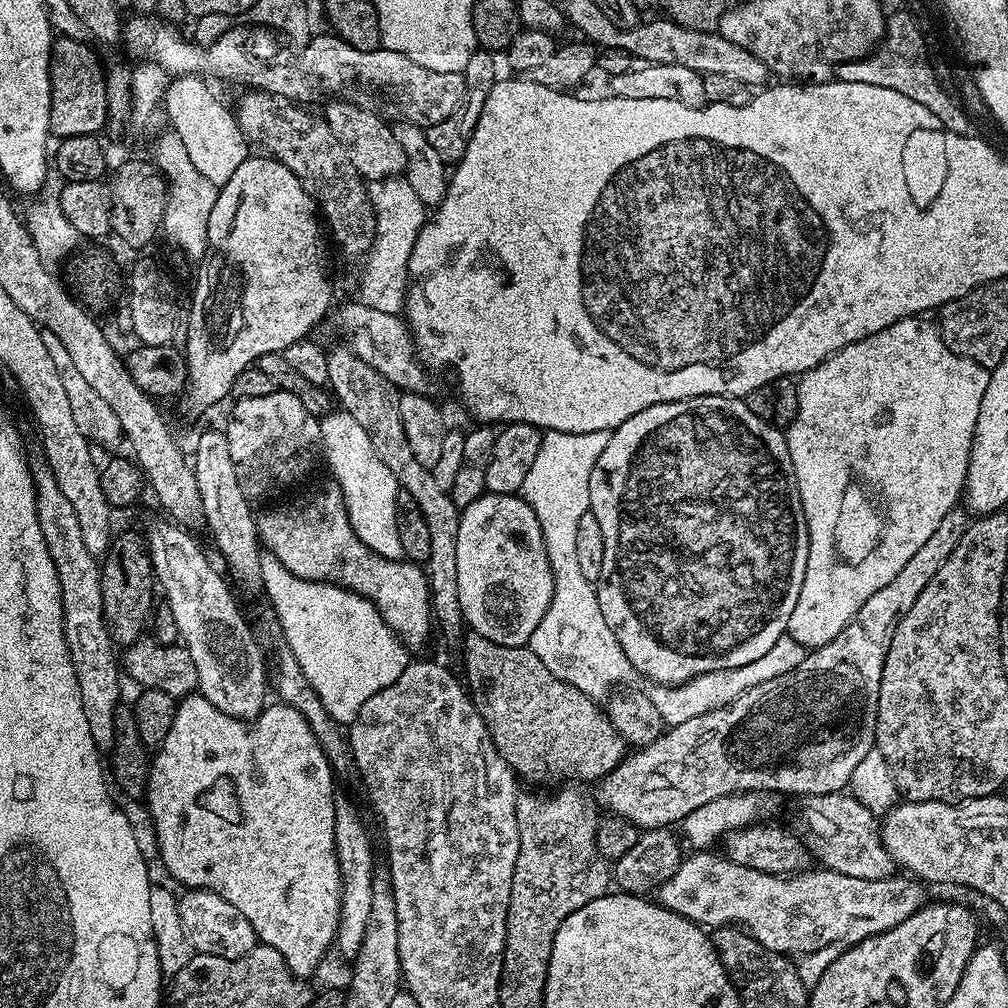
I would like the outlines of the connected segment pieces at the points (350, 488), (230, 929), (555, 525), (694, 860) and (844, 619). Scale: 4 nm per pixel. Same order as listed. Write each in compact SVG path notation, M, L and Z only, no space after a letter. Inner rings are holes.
M340 408L329 411L319 421L320 452L338 482L336 486L353 532L377 556L401 559L403 552L398 537L396 504L400 487L397 479L374 450L369 432L355 421L352 414Z
M184 890L181 893L176 902L178 918L182 918L182 934L186 934L186 942L193 953L239 961L253 955L252 947L258 944L254 926L250 926L245 916L230 906L226 898L203 890Z
M547 431L541 439L540 449L534 458L534 466L526 474L519 495L534 510L538 522L542 526L542 538L546 542L546 554L550 558L550 570L554 574L554 594L538 630L529 638L527 647L546 666L549 677L563 680L572 688L585 692L593 698L607 697L609 689L624 676L626 661L622 646L616 641L612 627L602 618L602 610L598 606L595 587L582 575L578 563L578 528L577 522L582 514L589 512L590 474L609 444L610 434L604 431L592 431L584 434L584 438L576 438L573 432Z
M704 850L692 855L696 856L690 857L689 860L688 857L681 859L680 865L676 867L676 873L660 885L658 889L660 907L669 908L671 912L677 912L708 930L739 926L750 933L761 949L769 948L772 951L769 953L772 954L816 952L819 948L830 947L831 944L841 943L840 945L848 946L858 944L867 936L876 936L906 922L906 918L910 918L926 903L925 885L912 878L866 881L863 878L847 877L843 872L835 870L808 872L805 876L772 875L731 862L724 862L720 868L719 862L714 857L707 856L710 854Z
M907 316L904 320L899 320L890 326L886 326L882 330L878 330L878 334L870 334L866 338L862 338L858 342L846 346L840 352L836 352L833 356L821 362L818 367L811 368L799 377L796 385L798 410L796 411L795 418L792 419L791 424L786 429L786 435L788 437L788 453L790 454L790 462L792 463L792 479L796 481L796 489L800 495L800 505L804 511L804 521L808 527L808 557L806 558L806 578L802 582L802 590L798 594L798 602L794 602L794 614L790 614L787 635L792 636L795 642L800 643L807 650L820 648L826 642L830 642L850 621L855 620L858 610L871 596L878 594L878 590L882 590L886 585L891 584L892 579L898 574L898 570L902 570L902 566L906 566L906 562L910 562L910 558L914 558L914 554L918 554L918 550L926 547L929 543L927 540L939 530L940 523L947 518L948 511L955 506L956 499L959 496L961 499L962 493L965 491L966 481L968 479L968 456L972 452L972 435L976 429L978 410L982 406L982 398L986 394L986 386L988 385L990 372L989 369L984 368L981 364L977 364L975 360L967 356L962 356L959 352L953 352L948 346L948 341L944 339L941 329L933 321L932 324L928 321L928 318Z

